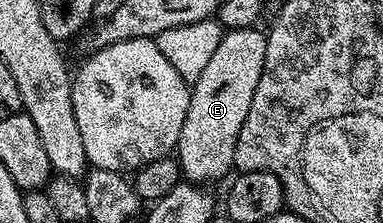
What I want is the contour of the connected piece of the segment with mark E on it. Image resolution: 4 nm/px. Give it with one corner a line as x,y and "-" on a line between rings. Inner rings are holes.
257,27
229,29
219,41
219,49
207,61
207,69
199,73
189,93
187,121
175,148
181,158
181,171
186,180
198,185
209,185
212,179
221,179
233,167
239,129
251,109
251,97
259,85
267,57
267,35

